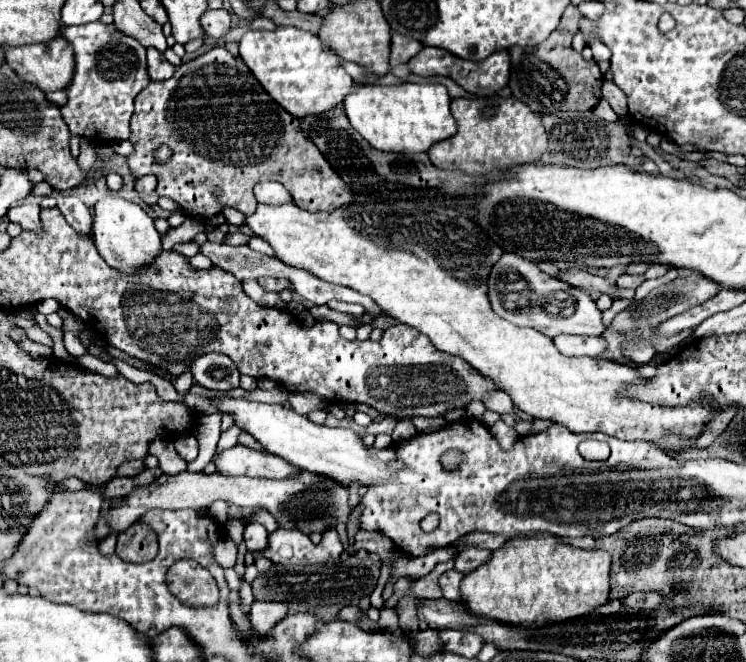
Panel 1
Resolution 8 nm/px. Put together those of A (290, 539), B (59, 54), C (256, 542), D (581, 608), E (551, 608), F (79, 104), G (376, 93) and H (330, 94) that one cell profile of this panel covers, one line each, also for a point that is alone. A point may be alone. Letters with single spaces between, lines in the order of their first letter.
A
B
C
D E
F
G
H

